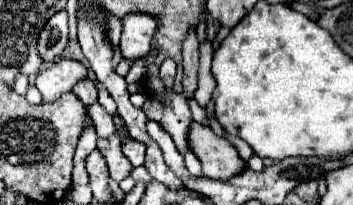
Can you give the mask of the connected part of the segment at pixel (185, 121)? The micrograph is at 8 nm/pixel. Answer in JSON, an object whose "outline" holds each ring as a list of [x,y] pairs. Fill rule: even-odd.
{"outline":[[[167,89],[165,105],[161,105],[159,101],[147,99],[143,105],[143,111],[147,113],[149,119],[161,123],[161,127],[167,129],[167,133],[173,137],[173,143],[177,145],[177,151],[183,155],[189,173],[195,177],[202,176],[201,163],[189,149],[189,127],[193,123],[193,117],[191,117],[185,95],[179,95]]]}

